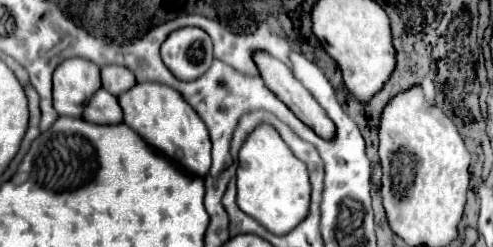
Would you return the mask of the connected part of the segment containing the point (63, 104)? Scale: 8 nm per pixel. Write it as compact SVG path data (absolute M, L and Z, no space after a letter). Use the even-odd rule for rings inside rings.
M83 57L65 59L53 73L53 107L59 115L81 117L85 101L101 87L99 67Z

